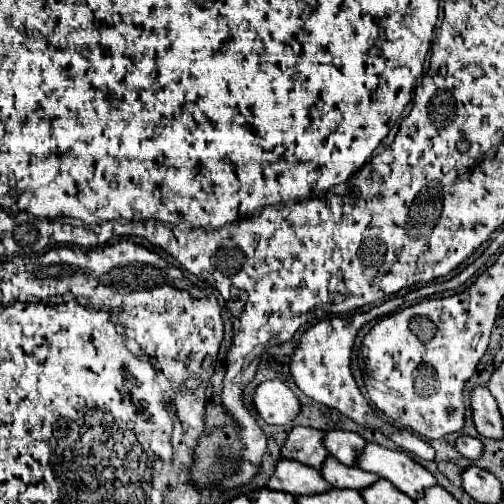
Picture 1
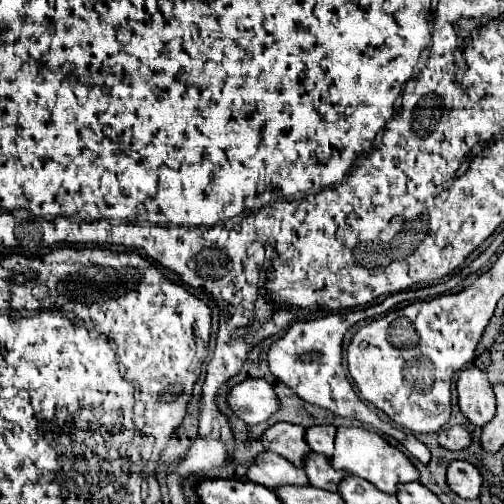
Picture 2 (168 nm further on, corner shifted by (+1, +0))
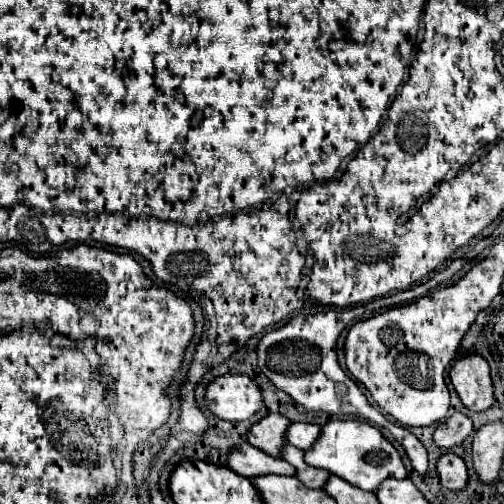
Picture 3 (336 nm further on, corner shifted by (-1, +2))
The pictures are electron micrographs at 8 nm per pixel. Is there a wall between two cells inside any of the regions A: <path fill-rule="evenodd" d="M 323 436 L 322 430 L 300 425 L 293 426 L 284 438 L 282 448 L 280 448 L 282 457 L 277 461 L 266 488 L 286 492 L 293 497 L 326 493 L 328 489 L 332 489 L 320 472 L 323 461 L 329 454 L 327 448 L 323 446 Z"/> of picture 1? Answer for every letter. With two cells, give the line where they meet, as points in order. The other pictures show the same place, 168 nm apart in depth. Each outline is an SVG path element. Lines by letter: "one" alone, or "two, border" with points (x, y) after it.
A: two, border (282, 457), (295, 459), (311, 468), (319, 470)

